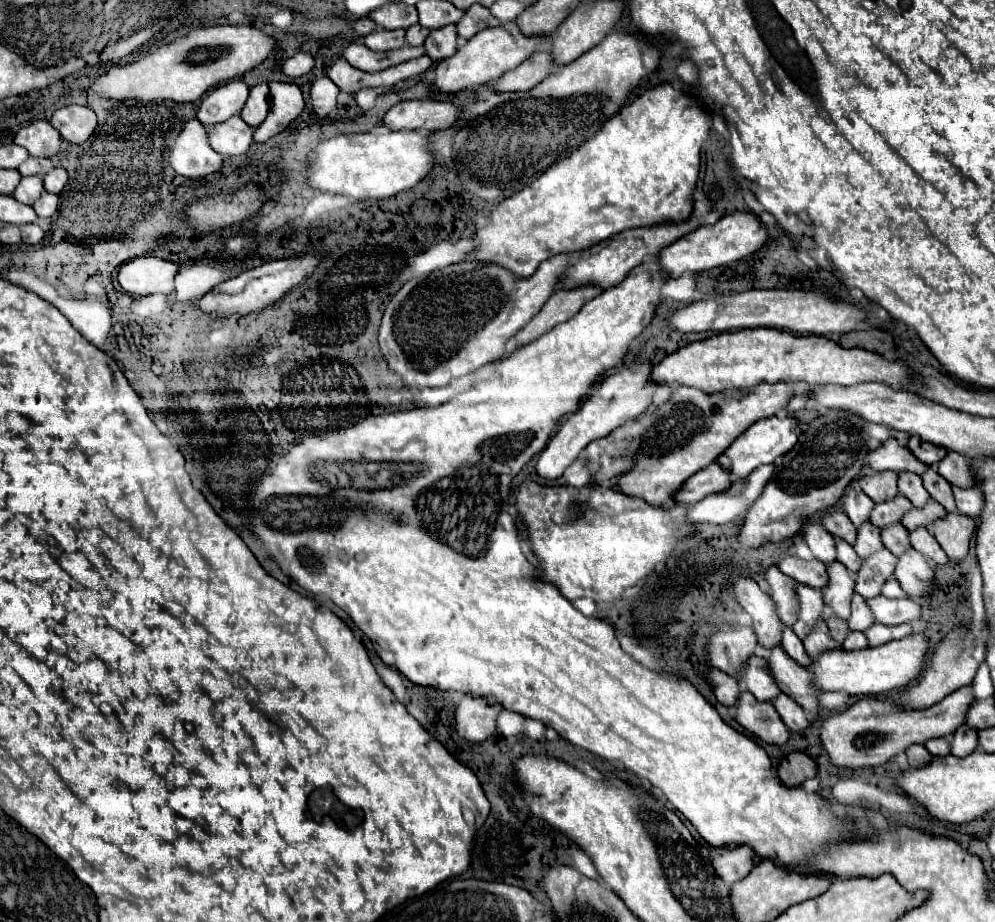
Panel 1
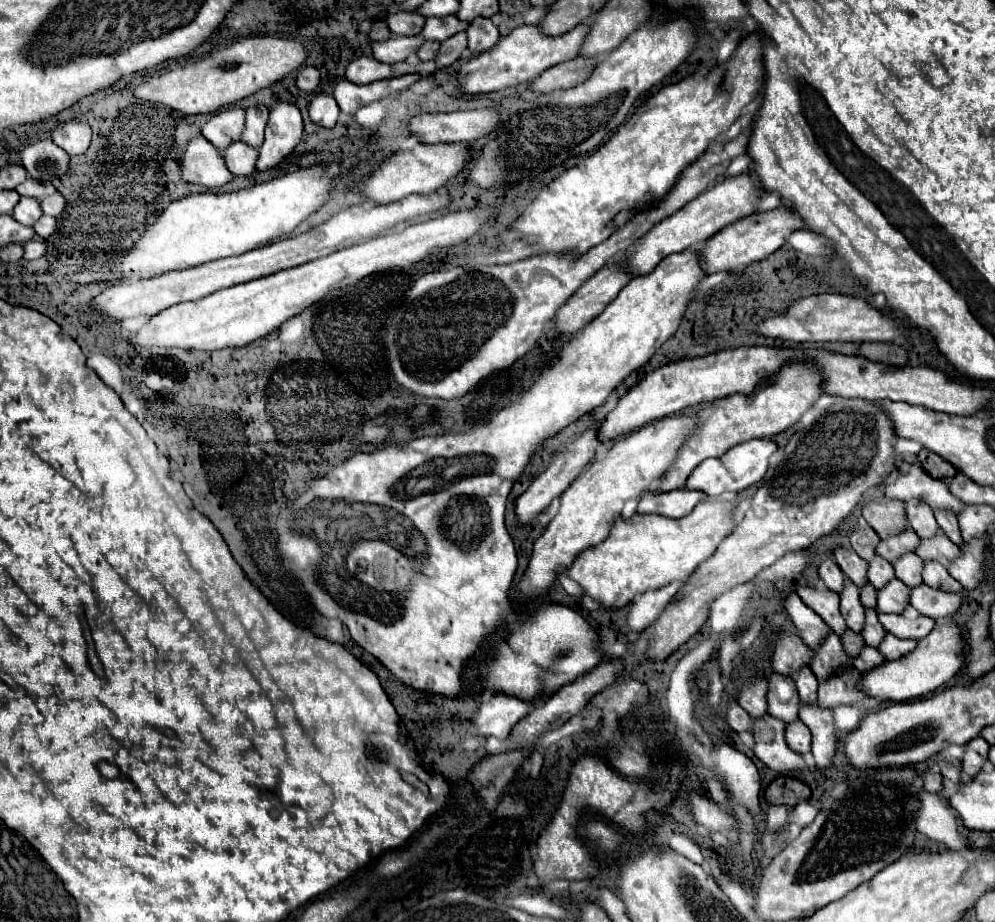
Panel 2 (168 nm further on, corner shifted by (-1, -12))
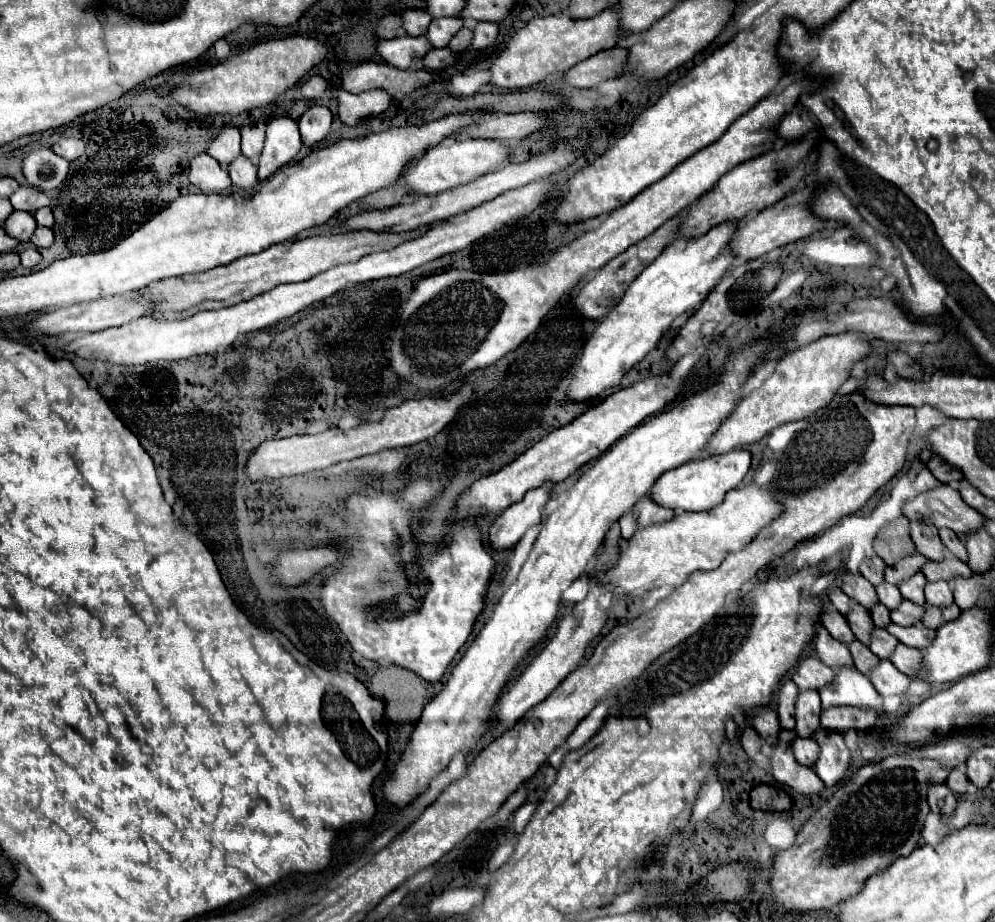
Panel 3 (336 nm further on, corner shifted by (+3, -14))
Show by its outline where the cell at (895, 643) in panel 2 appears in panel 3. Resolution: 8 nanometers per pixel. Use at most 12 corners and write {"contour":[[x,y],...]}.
{"contour":[[897,644],[889,660],[907,676],[917,672],[921,650]]}

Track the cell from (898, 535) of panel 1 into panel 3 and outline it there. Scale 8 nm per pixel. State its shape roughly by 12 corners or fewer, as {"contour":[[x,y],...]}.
{"contour":[[913,574],[899,584],[901,596],[923,604],[925,574]]}

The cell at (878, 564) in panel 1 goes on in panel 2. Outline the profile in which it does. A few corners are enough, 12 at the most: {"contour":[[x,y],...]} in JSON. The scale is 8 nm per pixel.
{"contour":[[891,580],[877,592],[877,612],[903,614],[909,588]]}

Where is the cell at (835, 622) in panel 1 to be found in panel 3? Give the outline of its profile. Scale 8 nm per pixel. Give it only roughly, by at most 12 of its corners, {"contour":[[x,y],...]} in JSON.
{"contour":[[853,640],[849,652],[855,668],[869,674],[877,656],[859,640]]}

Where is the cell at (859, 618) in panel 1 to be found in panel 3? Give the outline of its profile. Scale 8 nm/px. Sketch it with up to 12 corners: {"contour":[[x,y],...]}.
{"contour":[[873,628],[869,650],[889,658],[899,640],[885,628]]}

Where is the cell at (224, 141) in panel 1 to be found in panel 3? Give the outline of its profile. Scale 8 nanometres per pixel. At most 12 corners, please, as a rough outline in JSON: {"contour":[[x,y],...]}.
{"contour":[[247,156],[229,164],[237,188],[251,190],[257,184],[257,168]]}

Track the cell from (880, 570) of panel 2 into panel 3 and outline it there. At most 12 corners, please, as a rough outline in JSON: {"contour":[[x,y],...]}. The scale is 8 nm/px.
{"contour":[[889,582],[875,586],[877,598],[889,610],[901,602],[899,588]]}

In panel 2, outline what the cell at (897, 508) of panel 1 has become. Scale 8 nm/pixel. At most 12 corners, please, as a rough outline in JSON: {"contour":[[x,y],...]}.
{"contour":[[909,528],[877,546],[877,554],[895,564],[915,552],[919,538]]}

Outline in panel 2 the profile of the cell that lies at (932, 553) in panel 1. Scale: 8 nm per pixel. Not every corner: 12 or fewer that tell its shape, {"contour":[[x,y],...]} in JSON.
{"contour":[[925,562],[923,582],[935,590],[961,592],[939,562]]}

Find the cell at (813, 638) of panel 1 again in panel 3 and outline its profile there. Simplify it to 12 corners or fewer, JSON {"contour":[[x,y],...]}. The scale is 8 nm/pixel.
{"contour":[[831,706],[821,710],[821,726],[835,732],[869,730],[877,712]]}

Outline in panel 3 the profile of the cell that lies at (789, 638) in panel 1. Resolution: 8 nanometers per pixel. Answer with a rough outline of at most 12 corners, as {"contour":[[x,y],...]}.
{"contour":[[801,690],[795,704],[797,736],[813,736],[821,700]]}

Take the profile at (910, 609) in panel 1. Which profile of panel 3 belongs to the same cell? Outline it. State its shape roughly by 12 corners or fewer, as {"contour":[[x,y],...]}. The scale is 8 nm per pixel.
{"contour":[[887,624],[887,630],[905,646],[923,650],[935,630]]}

